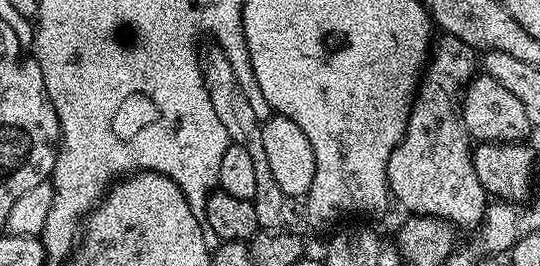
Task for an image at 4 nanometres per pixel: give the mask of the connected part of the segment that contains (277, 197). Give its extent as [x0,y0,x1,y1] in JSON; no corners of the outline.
[199,45,289,231]

